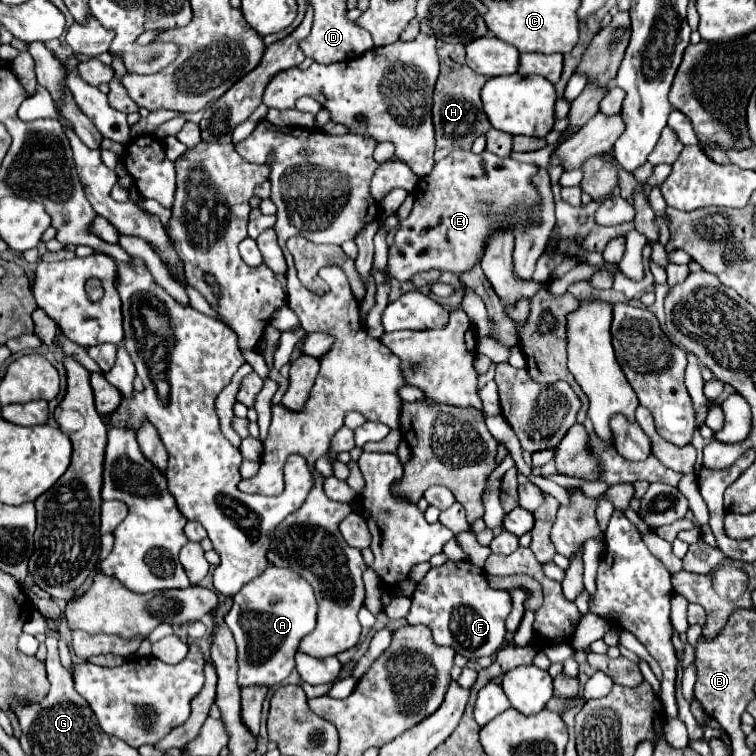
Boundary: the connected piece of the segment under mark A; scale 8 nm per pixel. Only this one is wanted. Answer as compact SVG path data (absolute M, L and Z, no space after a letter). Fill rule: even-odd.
M269 566L233 596L225 624L237 642L239 686L279 686L295 668L295 652L303 636L313 632L317 600L311 584L289 568Z

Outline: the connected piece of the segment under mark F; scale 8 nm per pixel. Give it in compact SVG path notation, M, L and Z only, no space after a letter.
M447 562L441 568L431 568L413 592L413 604L407 614L409 624L425 624L433 632L433 640L441 646L451 646L465 658L493 656L505 640L505 618L511 612L511 596L507 590L493 590L487 586L485 574L471 562Z

